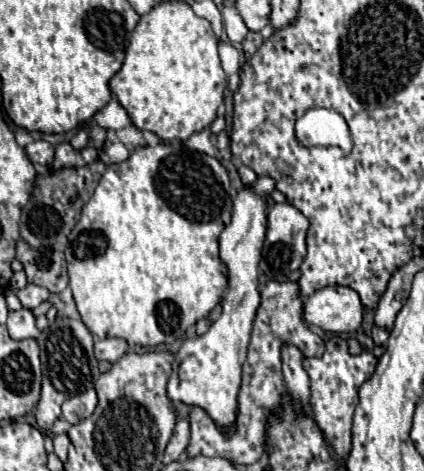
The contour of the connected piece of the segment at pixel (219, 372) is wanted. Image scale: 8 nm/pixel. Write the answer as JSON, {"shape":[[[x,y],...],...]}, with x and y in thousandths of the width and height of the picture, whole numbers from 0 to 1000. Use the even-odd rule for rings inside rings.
{"shape":[[[608,376],[594,393],[561,406],[547,444],[547,473],[519,499],[519,550],[538,567],[538,618],[524,635],[524,673],[495,690],[491,707],[429,728],[425,745],[410,754],[406,792],[392,817],[392,834],[406,851],[476,864],[538,919],[552,911],[566,792],[580,766],[599,669],[613,652],[608,558],[627,503],[632,418],[646,397],[651,384],[642,376]]]}

